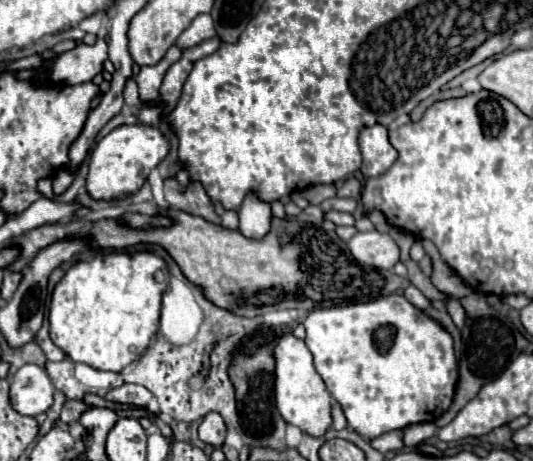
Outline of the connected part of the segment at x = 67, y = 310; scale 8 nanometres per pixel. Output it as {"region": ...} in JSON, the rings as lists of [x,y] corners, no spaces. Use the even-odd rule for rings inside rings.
{"region":[[[100,253],[90,261],[78,261],[58,281],[50,301],[50,339],[74,361],[86,363],[100,371],[122,371],[134,359],[138,359],[150,345],[158,331],[158,317],[162,305],[162,293],[168,287],[168,273],[156,273],[166,263],[154,253]]]}

